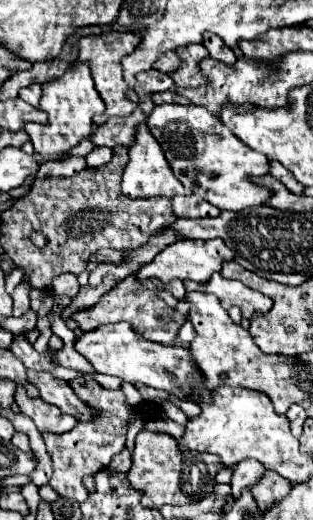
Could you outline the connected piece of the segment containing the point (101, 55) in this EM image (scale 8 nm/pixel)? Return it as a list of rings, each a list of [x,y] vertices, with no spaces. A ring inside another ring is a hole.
[[[107,31],[103,35],[83,35],[79,39],[79,61],[89,63],[91,77],[95,81],[95,89],[99,91],[101,99],[105,101],[105,113],[101,115],[101,123],[105,123],[109,117],[117,117],[117,115],[127,117],[139,105],[139,97],[137,97],[135,89],[131,89],[123,81],[123,67],[121,67],[121,57],[133,53],[135,47],[139,45],[139,41],[141,41],[141,35],[129,33],[129,31],[123,31],[123,33]]]

